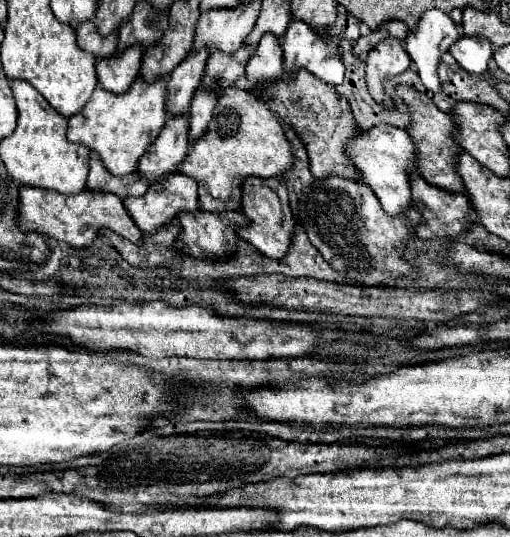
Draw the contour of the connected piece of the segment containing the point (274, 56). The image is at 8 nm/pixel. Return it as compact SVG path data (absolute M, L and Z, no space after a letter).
M267 33L269 37L263 37L263 41L259 41L259 47L255 51L255 55L251 57L251 61L247 63L247 91L259 91L263 87L263 83L267 81L279 81L283 77L283 55L281 55L281 43L275 41L275 37L271 37L271 33Z

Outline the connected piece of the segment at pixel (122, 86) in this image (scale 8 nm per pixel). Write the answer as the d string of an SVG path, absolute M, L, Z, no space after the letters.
M127 49L123 57L113 55L107 59L99 59L95 69L101 89L115 95L127 93L133 81L139 77L141 57L143 57L143 49Z

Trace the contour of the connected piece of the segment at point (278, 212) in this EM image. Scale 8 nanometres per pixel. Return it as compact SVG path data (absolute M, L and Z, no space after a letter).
M247 177L247 181L243 181L243 213L251 225L247 229L241 229L241 237L271 259L285 257L295 237L295 219L287 199L287 187L275 177Z

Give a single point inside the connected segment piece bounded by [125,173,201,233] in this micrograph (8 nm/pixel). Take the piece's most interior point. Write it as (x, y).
(161, 204)

